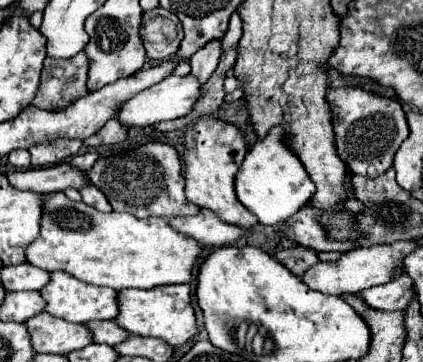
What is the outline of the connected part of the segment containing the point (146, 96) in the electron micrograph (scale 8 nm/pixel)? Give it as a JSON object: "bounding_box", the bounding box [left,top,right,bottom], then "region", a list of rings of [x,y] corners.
{"bounding_box":[117,73,203,127],"region":[[[191,73],[185,75],[185,77],[169,75],[163,81],[155,83],[153,87],[143,89],[141,93],[137,93],[127,103],[123,103],[119,113],[117,113],[117,119],[127,127],[147,127],[147,125],[153,125],[157,121],[177,119],[177,117],[187,115],[191,111],[191,107],[195,105],[195,101],[201,99],[201,95],[203,95],[203,85]]]}

